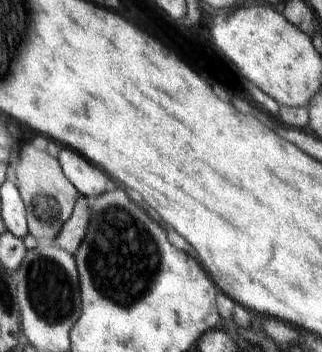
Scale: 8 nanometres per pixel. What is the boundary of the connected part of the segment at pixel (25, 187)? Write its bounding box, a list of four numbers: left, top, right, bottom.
[16,143,80,245]

